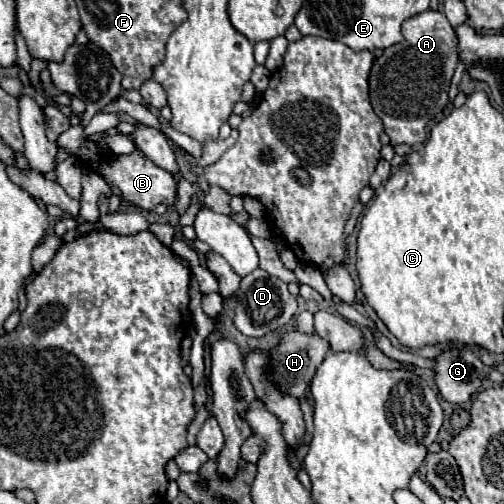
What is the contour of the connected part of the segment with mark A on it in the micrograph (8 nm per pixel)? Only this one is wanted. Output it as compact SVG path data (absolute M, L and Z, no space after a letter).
M427 10L423 14L417 14L403 22L403 36L405 40L401 44L395 44L383 52L381 58L373 62L371 76L369 76L369 88L371 88L371 104L375 114L383 120L383 128L391 138L391 144L409 144L417 146L427 140L427 124L437 118L445 104L447 104L447 92L449 82L453 78L453 72L457 68L457 36L453 26L447 22L443 12Z

